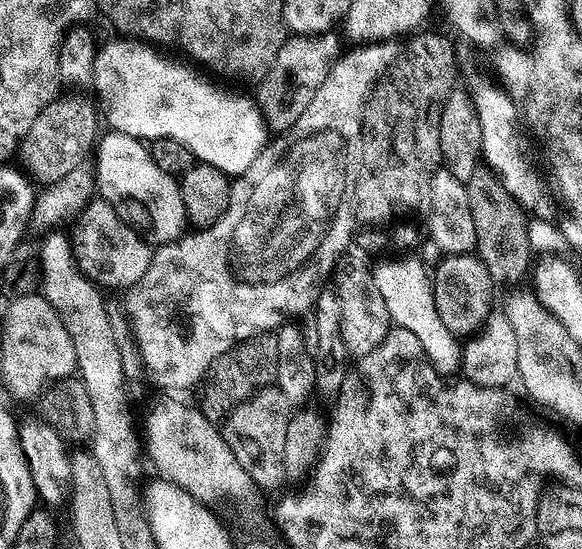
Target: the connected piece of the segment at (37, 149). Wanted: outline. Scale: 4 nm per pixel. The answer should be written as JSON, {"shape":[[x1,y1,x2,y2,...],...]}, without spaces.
{"shape":[[84,91,66,93,54,98,40,112,38,119,34,119,34,127,30,127,18,150,19,156,24,156,23,166,27,172,37,182,44,181,45,186,55,185,57,181,69,180,73,176,72,172,87,157,89,160,93,156,102,133,102,117,98,112,97,102,91,96,88,98,84,94,87,92]]}

